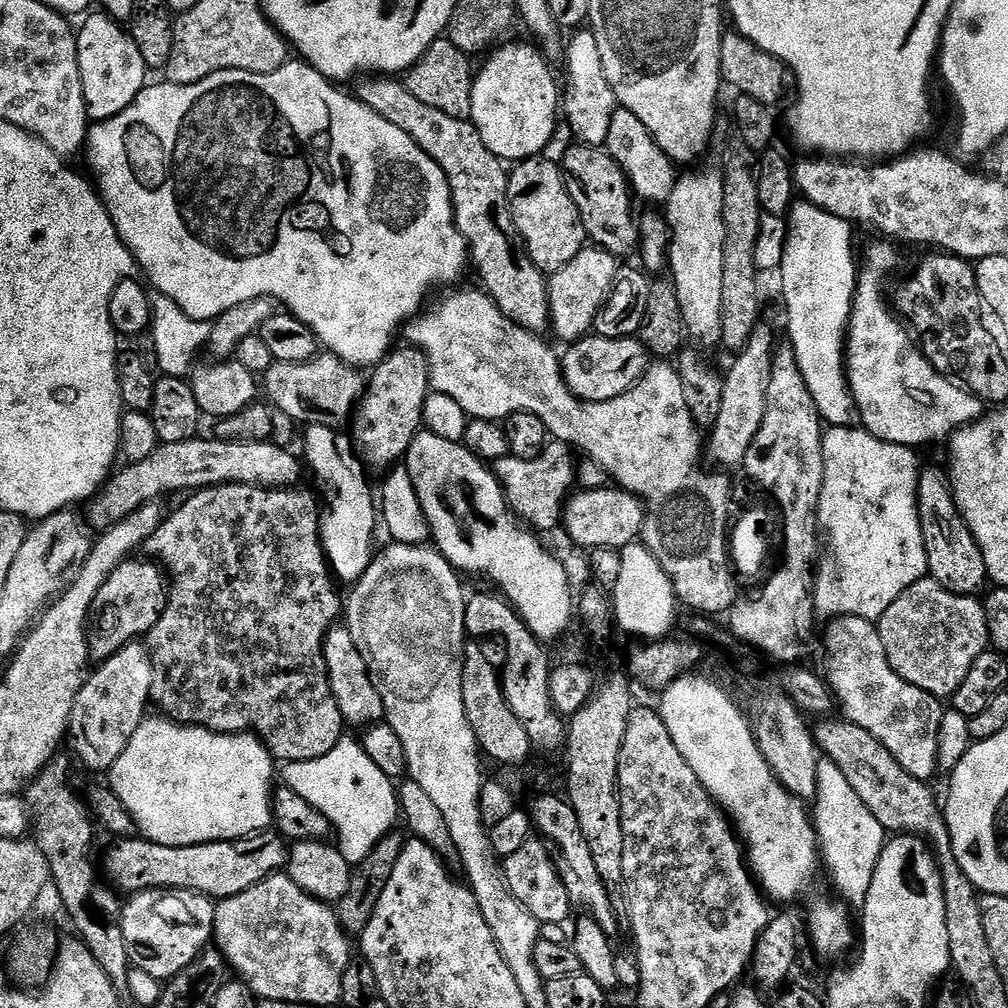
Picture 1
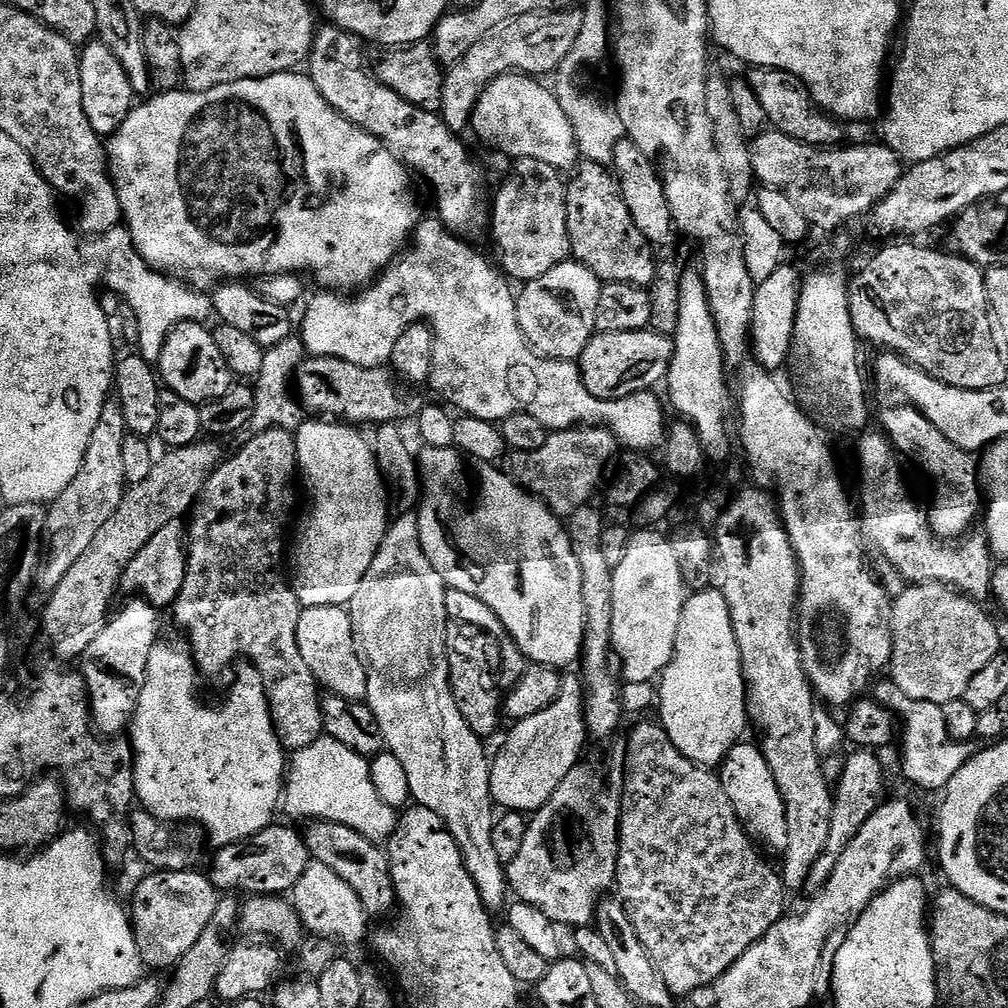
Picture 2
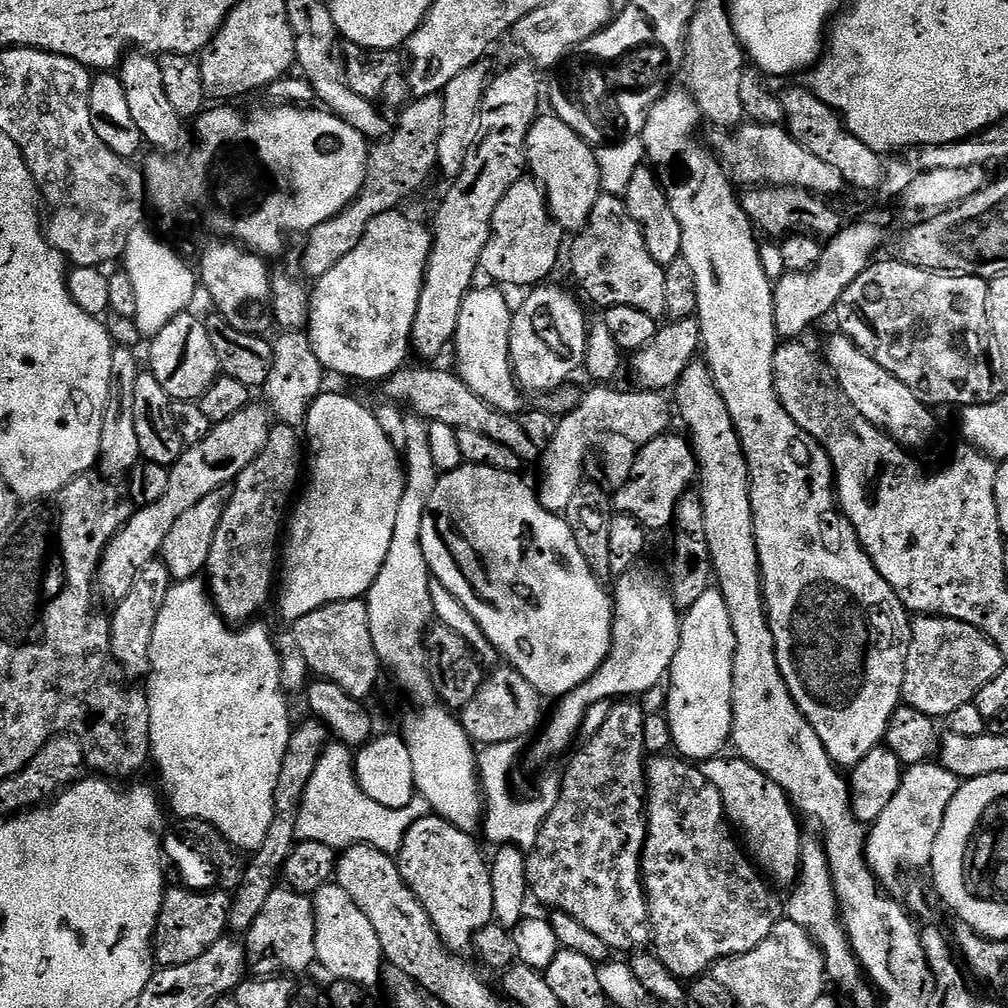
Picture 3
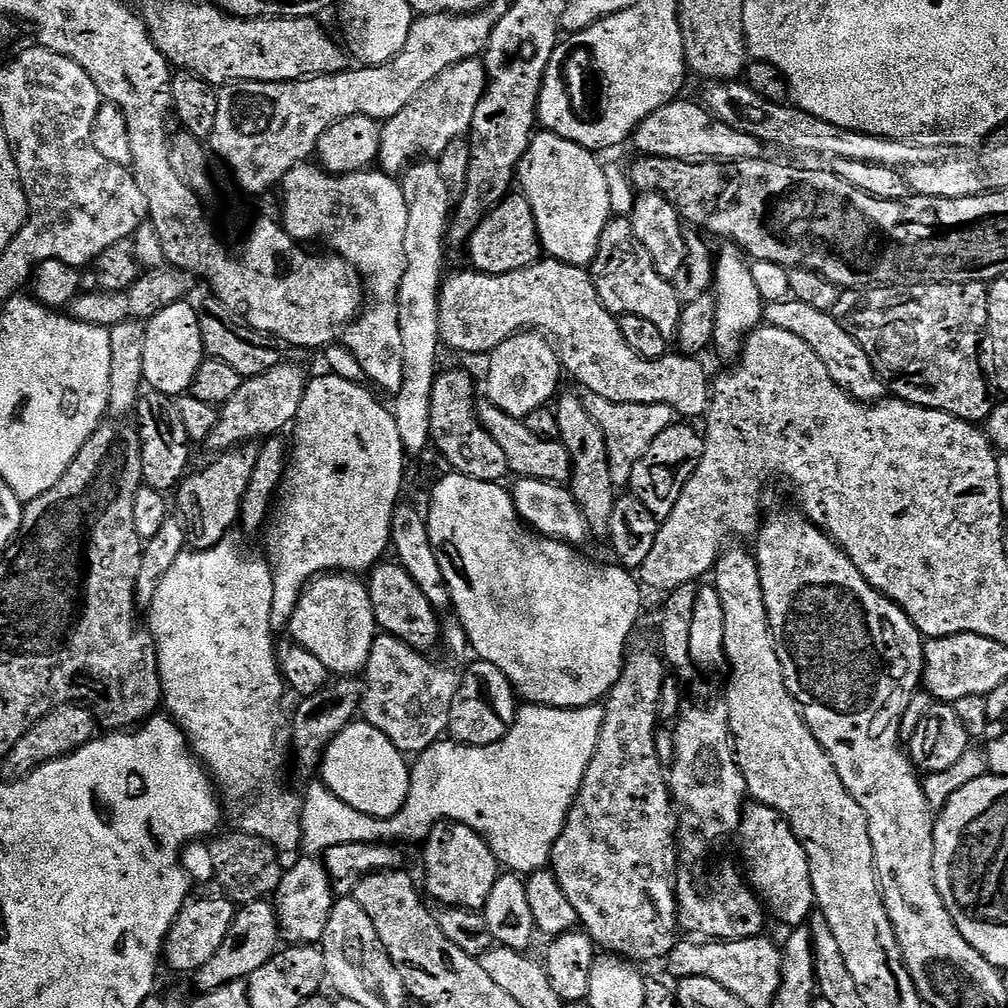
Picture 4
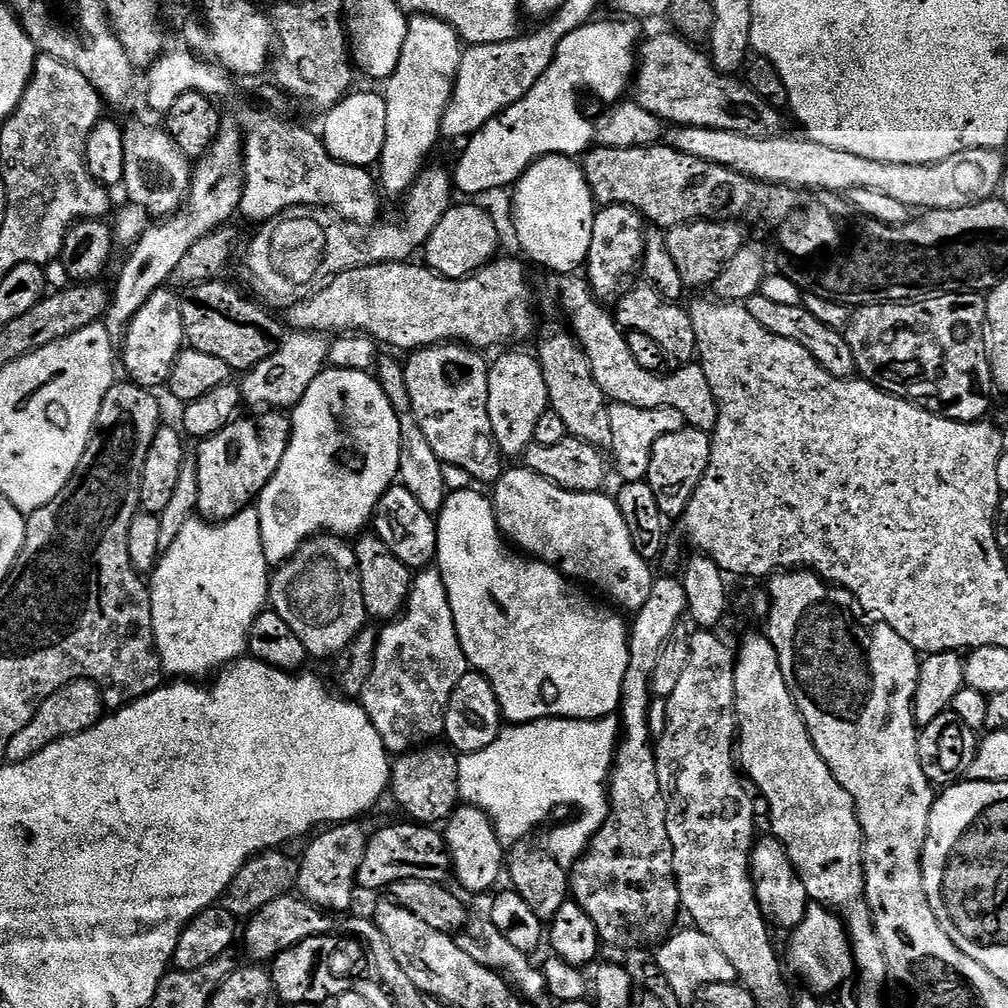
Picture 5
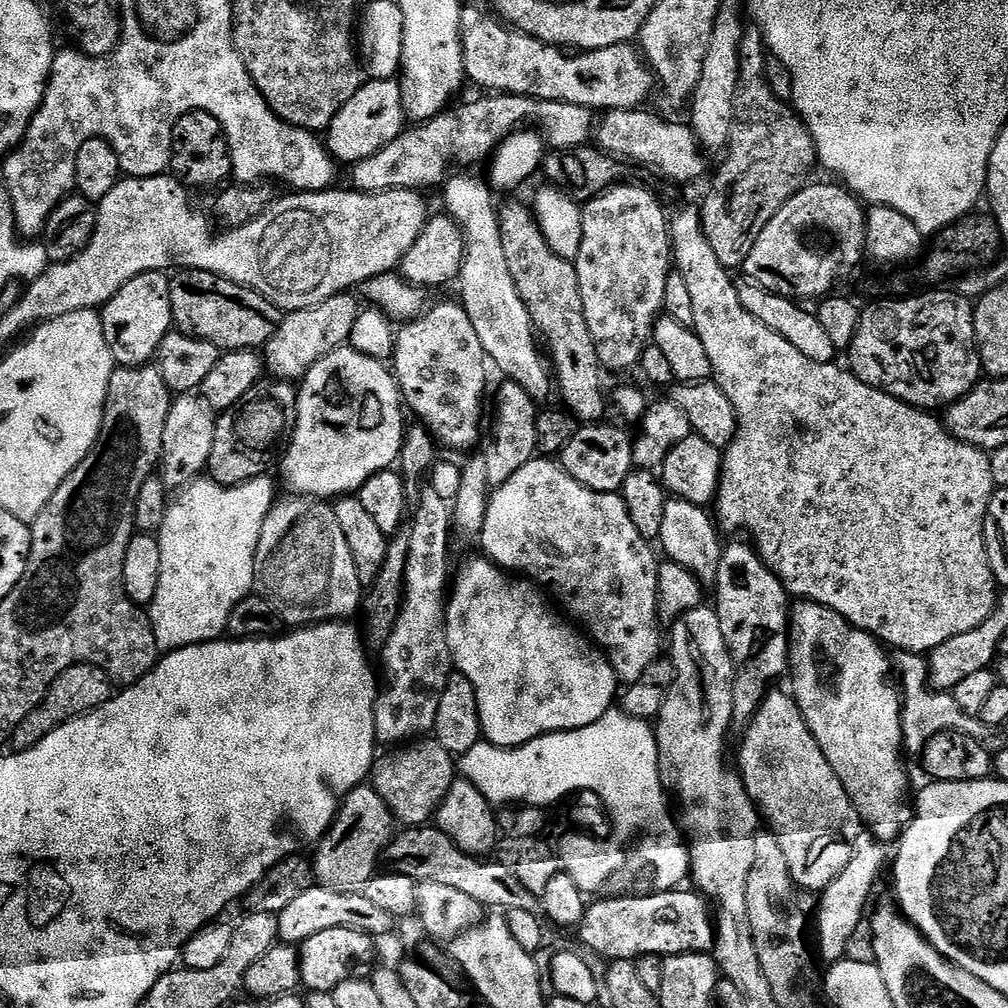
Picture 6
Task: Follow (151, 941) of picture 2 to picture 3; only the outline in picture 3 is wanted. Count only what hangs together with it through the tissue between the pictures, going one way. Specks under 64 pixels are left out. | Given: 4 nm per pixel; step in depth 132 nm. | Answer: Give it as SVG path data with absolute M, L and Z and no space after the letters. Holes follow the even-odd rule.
M183 886L169 887L164 893L162 910L156 923L154 937L154 960L160 968L182 966L194 962L194 958L206 954L214 942L228 932L227 891L189 891Z

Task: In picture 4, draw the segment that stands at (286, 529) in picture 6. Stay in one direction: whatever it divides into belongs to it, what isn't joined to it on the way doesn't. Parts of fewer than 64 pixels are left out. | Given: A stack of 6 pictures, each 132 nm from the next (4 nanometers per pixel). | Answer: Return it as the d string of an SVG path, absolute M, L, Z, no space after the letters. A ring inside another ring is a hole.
M321 574L308 581L286 632L295 643L310 650L333 677L352 678L363 673L378 635L367 583L352 574Z

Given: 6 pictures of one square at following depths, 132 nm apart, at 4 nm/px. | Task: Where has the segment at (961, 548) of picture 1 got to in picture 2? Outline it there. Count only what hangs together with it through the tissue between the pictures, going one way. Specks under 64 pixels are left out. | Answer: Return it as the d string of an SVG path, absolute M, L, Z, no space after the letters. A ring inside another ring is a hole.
M900 407L904 408L881 410L883 435L903 459L905 456L920 471L924 479L924 492L928 495L926 515L932 535L945 542L959 541L969 535L968 527L975 522L976 515L982 512L982 484L978 479L977 461L973 453L954 446L954 442L950 442L950 438L946 438L946 434L942 434L938 426L934 426L916 408Z

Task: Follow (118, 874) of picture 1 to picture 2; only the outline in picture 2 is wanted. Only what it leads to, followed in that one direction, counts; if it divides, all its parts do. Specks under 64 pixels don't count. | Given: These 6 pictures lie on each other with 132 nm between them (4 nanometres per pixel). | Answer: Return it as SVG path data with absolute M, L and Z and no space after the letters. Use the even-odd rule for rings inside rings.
M279 822L263 828L248 840L240 840L237 844L225 844L215 850L217 852L212 860L210 879L212 885L224 894L248 892L244 894L284 896L293 891L313 861L303 835L292 828L283 828Z

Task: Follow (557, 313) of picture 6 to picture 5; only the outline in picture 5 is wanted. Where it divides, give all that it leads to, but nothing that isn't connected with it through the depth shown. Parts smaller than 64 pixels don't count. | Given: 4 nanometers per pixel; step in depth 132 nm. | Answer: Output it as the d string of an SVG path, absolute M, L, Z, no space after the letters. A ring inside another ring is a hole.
M566 330L550 333L540 344L538 359L542 378L546 378L550 411L562 418L568 435L601 450L611 449L614 434L610 430L609 401L598 386L588 356L575 335Z

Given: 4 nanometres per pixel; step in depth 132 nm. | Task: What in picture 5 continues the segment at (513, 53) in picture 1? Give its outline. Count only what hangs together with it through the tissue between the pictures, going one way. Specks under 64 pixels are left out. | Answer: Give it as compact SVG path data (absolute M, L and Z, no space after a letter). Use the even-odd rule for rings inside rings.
M541 156L535 163L530 165L517 180L513 192L512 220L516 223L516 240L520 248L525 252L523 255L529 261L541 264L552 274L572 274L576 268L585 263L590 250L590 234L594 226L594 218L598 211L592 191L589 190L583 167L571 157L567 156Z

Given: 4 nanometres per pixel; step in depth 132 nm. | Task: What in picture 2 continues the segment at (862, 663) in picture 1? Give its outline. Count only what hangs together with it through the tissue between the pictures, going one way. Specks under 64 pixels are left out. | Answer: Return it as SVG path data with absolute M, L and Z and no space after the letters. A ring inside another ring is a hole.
M891 682L877 683L874 688L874 699L887 708L898 721L899 731L904 736L904 776L912 784L925 788L928 792L939 793L947 788L948 783L966 766L966 762L974 755L971 743L950 738L950 730L946 730L946 718L943 707L934 702L918 702Z

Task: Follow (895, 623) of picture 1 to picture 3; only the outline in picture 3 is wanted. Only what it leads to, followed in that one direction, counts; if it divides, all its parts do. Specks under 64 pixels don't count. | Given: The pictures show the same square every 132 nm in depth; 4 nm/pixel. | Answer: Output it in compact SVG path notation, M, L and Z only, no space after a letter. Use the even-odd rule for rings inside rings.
M917 615L912 620L910 654L906 658L906 674L902 682L903 703L909 704L914 710L922 710L922 714L927 716L947 718L954 714L954 710L958 710L958 706L973 703L978 690L982 690L982 686L986 686L986 682L990 682L990 678L994 678L994 674L998 674L1005 666L1006 657L1000 653L999 646L974 626L945 616Z

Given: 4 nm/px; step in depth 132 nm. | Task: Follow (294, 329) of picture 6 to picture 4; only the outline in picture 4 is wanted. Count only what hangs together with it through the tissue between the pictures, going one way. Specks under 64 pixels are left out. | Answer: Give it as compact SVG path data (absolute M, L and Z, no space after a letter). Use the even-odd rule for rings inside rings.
M287 362L276 364L266 370L266 374L247 377L244 384L238 386L234 398L230 398L230 402L226 402L219 409L218 426L214 426L210 438L206 441L207 447L216 448L215 450L239 448L249 442L280 434L287 424L289 427L295 421L302 406L305 387L306 376Z

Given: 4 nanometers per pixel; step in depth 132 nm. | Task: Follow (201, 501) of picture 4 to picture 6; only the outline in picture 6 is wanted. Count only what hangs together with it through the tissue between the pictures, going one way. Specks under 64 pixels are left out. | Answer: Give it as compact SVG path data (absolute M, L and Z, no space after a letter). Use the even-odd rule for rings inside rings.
M264 378L253 386L251 395L223 413L216 422L214 451L210 453L207 466L211 479L227 486L244 484L248 480L265 475L269 471L268 464L274 463L275 460L277 463L282 445L296 426L297 395L298 388L295 383Z

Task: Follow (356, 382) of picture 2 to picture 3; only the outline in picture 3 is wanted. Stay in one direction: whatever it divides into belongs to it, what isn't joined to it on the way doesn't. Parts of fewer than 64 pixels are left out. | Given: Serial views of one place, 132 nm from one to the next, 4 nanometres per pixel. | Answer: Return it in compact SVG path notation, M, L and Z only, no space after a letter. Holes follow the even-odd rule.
M405 366L392 373L382 384L388 395L385 397L410 410L411 415L418 416L425 422L445 423L457 430L470 430L470 434L494 438L494 442L506 446L506 450L512 450L522 462L537 459L538 449L534 442L530 442L530 438L526 438L519 419L513 413L498 410L478 398L478 394L474 394L474 390L470 390L470 386L455 371L447 372L444 368L436 368L440 366L420 367L424 368Z

